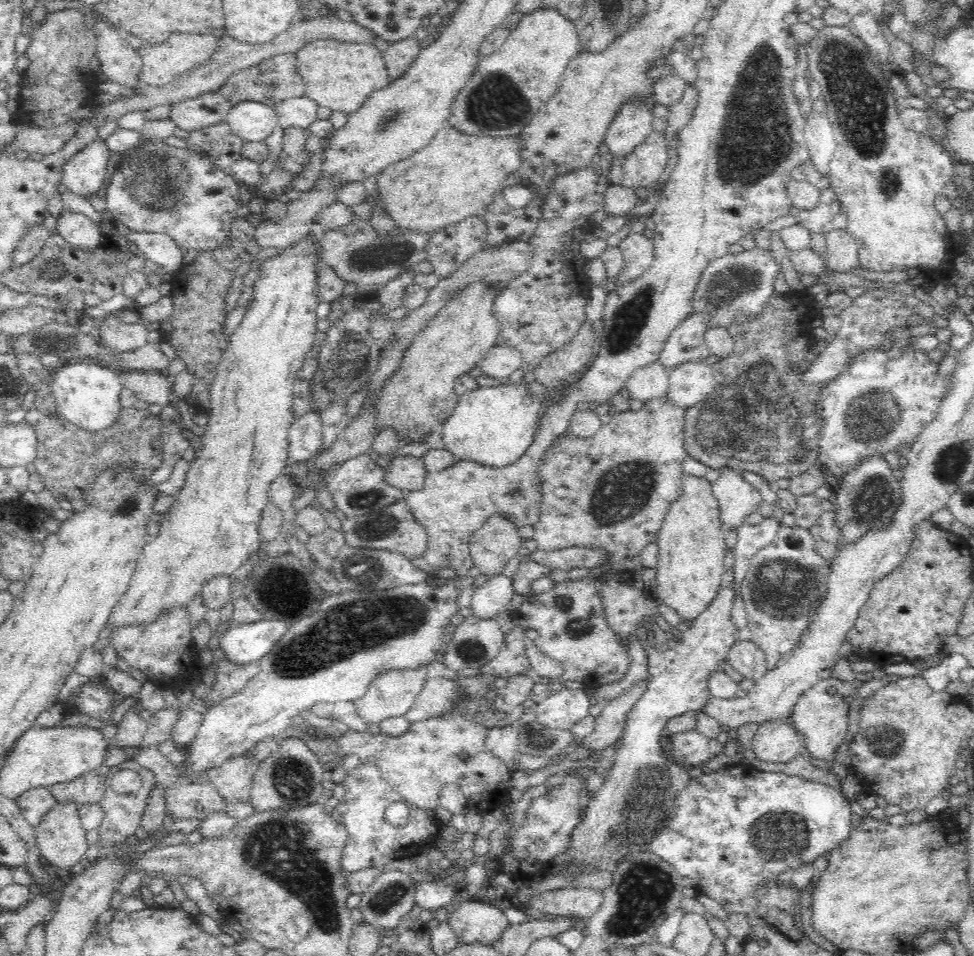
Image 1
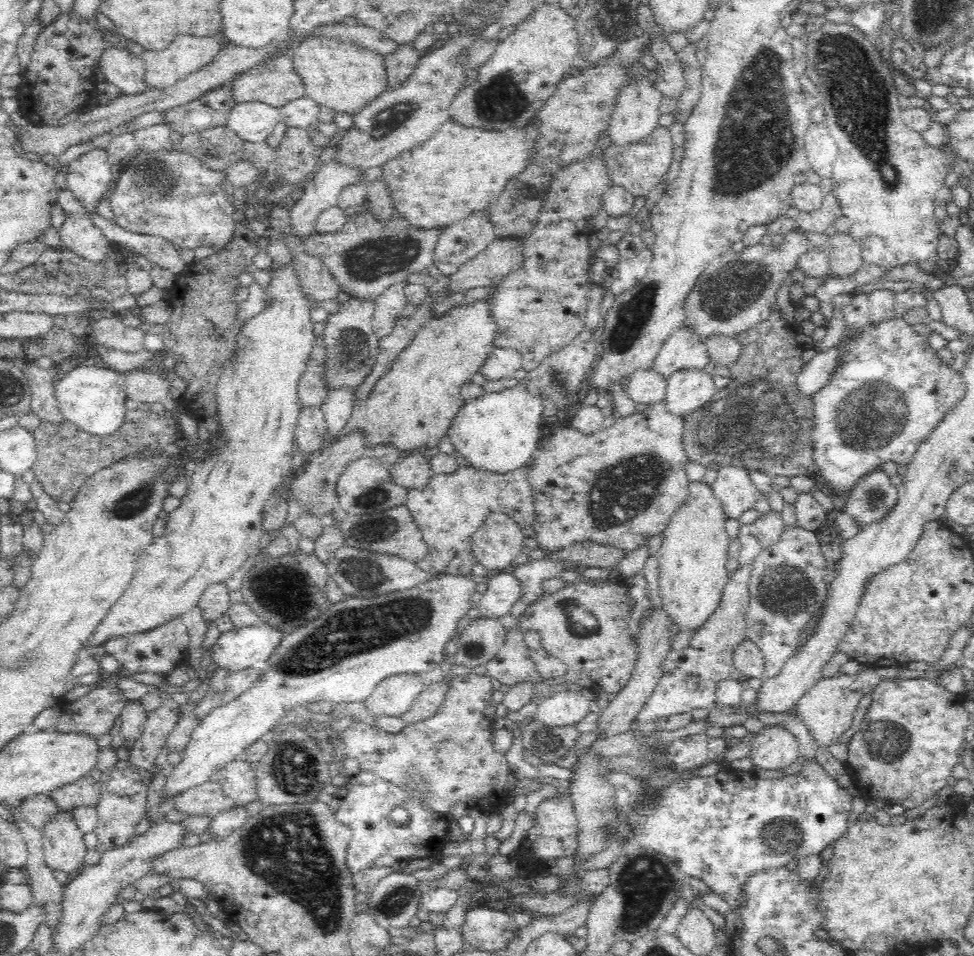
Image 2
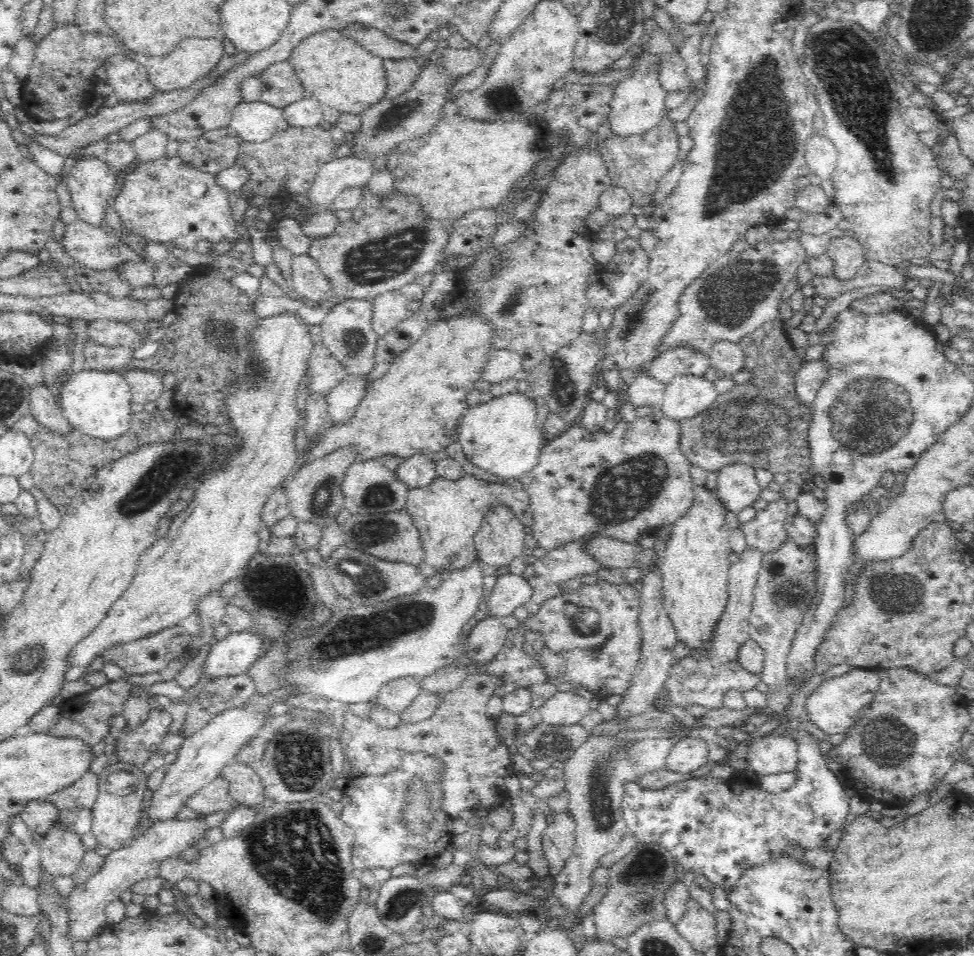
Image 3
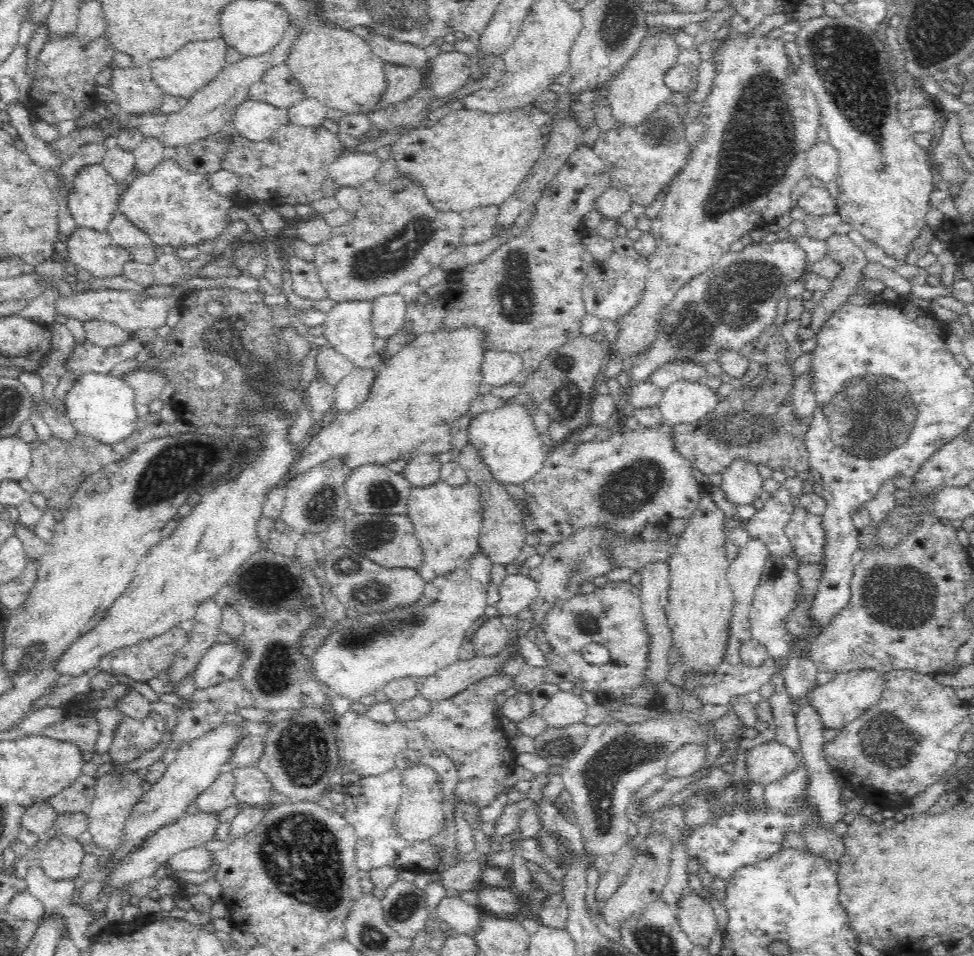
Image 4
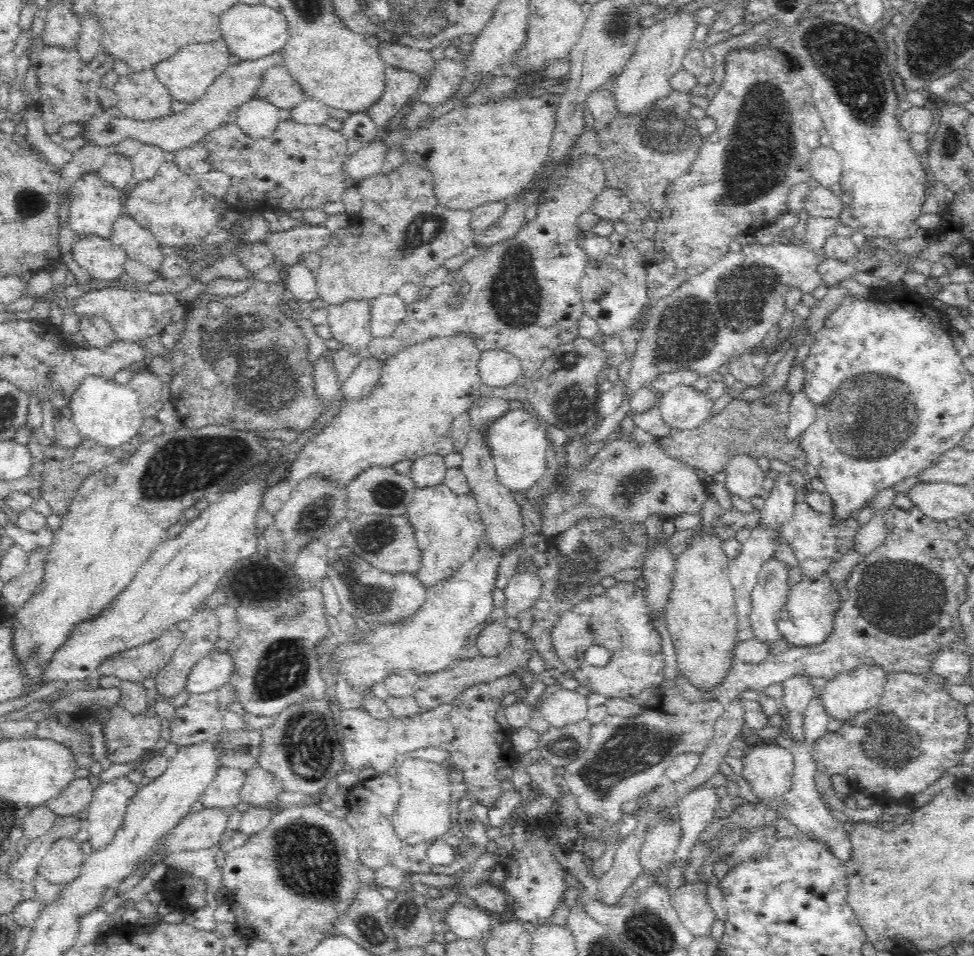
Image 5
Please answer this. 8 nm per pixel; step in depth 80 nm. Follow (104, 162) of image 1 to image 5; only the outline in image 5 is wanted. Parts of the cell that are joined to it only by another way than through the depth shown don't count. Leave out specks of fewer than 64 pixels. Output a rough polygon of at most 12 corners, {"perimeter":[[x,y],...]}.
{"perimeter":[[96,172],[74,182],[69,224],[76,238],[111,240],[125,213]]}

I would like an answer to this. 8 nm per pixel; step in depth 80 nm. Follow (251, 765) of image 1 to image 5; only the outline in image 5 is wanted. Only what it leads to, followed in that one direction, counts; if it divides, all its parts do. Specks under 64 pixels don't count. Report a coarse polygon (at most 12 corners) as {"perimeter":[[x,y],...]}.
{"perimeter":[[257,765],[240,798],[269,806],[286,791],[278,775]]}

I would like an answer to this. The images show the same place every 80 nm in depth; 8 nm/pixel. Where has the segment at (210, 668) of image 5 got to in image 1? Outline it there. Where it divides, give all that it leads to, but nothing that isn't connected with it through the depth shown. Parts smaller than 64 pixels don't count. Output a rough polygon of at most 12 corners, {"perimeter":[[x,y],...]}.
{"perimeter":[[281,620],[233,624],[219,638],[231,664],[259,663],[287,630]]}

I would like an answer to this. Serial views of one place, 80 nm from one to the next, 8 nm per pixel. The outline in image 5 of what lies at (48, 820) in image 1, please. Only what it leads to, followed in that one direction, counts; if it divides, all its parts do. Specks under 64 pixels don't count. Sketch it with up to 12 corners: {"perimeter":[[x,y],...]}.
{"perimeter":[[80,842],[52,844],[37,874],[68,885],[85,860]]}

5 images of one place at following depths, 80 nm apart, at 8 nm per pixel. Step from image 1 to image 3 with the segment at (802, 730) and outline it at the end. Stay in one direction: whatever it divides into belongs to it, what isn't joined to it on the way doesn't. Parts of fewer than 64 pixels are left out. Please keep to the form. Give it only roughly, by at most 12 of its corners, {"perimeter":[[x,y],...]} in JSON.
{"perimeter":[[852,669],[806,698],[826,735],[846,733],[874,702],[879,671]]}

